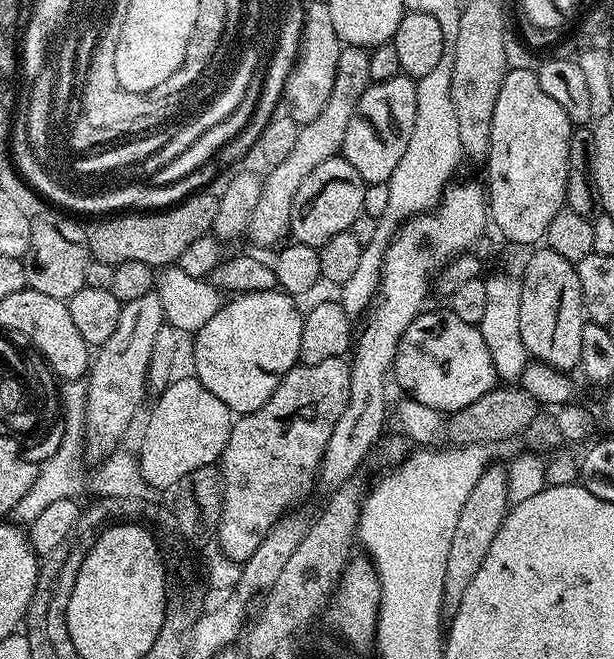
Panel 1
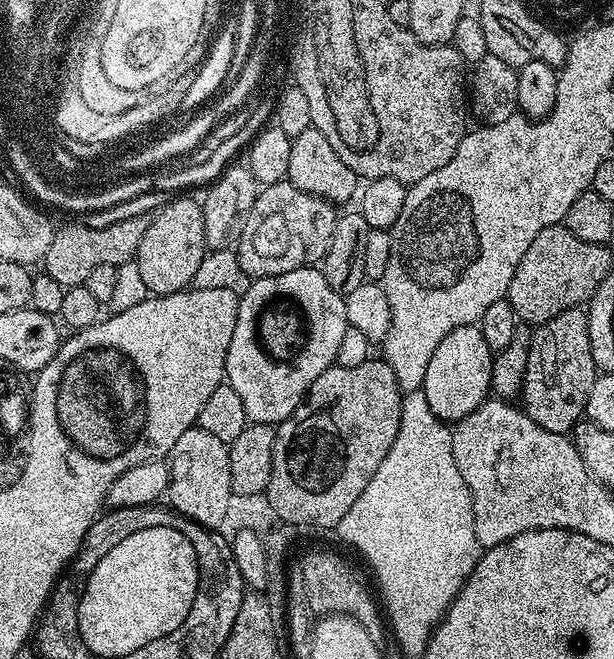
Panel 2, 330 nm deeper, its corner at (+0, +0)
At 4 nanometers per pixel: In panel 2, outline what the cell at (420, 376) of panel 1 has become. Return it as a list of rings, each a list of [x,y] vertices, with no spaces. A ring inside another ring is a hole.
[[[474,324],[458,326],[438,342],[438,350],[430,357],[430,366],[426,366],[426,378],[422,391],[426,394],[426,402],[430,402],[430,410],[445,422],[464,420],[479,404],[489,399],[492,392],[492,358],[490,346],[486,346],[486,338],[482,338],[482,330]]]

